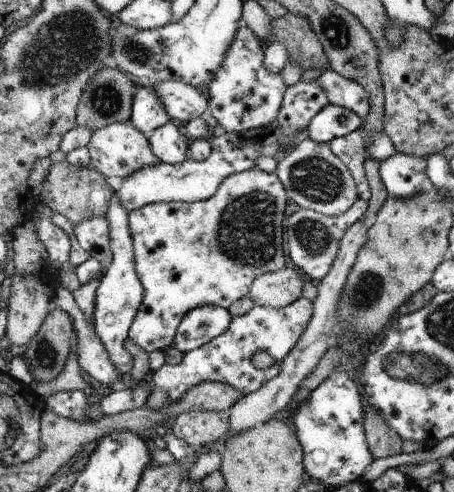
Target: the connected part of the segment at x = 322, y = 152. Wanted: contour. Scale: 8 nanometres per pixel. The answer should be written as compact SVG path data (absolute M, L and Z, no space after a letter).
M304 139L289 156L278 162L276 172L280 181L287 188L287 194L293 202L303 209L313 209L325 216L339 216L347 213L359 200L359 190L356 180L348 165L333 154L329 143Z

